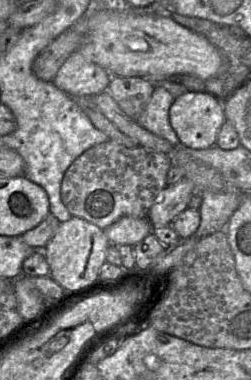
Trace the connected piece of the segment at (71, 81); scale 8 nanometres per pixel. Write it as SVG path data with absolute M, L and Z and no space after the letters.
M76 51L60 67L53 84L69 96L95 96L107 91L110 81L107 70Z

